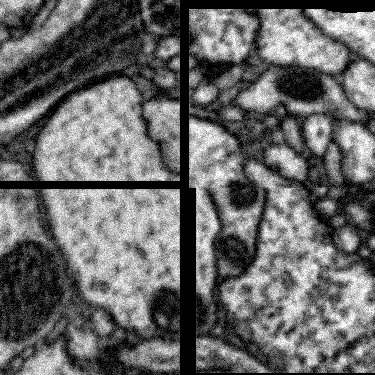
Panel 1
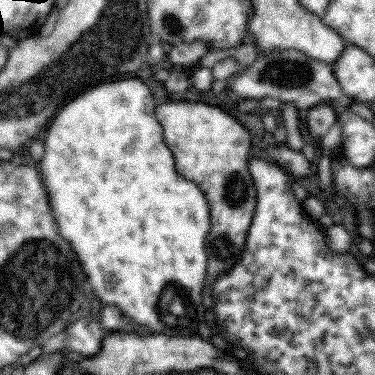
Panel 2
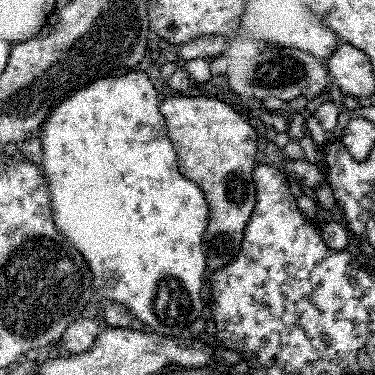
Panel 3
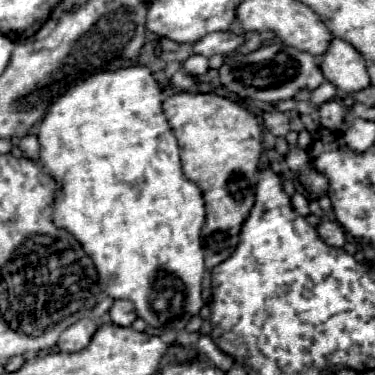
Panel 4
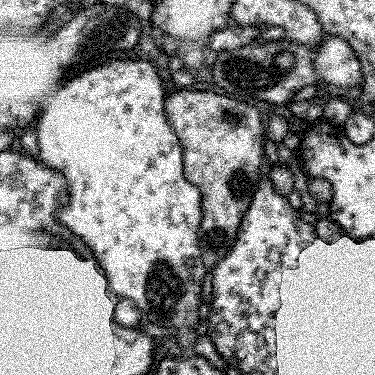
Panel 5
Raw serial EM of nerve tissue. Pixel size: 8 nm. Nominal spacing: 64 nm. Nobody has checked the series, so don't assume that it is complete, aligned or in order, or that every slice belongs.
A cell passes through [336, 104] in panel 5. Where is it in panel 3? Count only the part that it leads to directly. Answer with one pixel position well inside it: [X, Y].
[328, 114]

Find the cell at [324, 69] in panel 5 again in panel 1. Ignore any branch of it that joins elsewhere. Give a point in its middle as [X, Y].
[361, 83]

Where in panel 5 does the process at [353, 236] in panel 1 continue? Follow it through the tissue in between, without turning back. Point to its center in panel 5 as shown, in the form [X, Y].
[331, 235]

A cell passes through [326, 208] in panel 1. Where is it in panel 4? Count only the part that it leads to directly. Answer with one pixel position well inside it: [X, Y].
[301, 203]

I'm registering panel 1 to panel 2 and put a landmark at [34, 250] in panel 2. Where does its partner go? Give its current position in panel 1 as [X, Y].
[26, 251]

